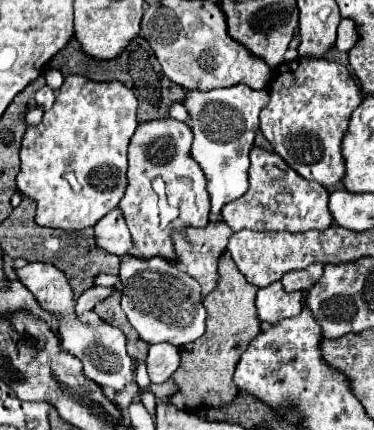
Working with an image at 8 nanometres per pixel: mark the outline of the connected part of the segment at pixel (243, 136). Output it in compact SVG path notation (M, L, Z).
M247 85L215 89L215 91L187 91L183 105L191 113L189 125L191 125L191 131L195 135L191 153L207 177L207 191L211 195L211 221L221 221L221 209L227 203L243 197L249 189L249 175L247 175L249 151L253 147L253 139L255 139L255 133L259 129L259 111L265 107L265 103L267 103L267 91L265 89L255 91Z

